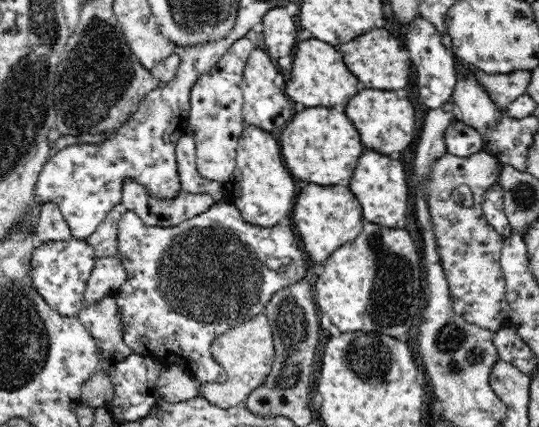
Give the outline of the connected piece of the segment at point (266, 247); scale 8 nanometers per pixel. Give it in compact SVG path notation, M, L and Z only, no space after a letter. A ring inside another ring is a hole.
M227 200L215 203L209 210L198 214L189 220L185 220L177 226L161 228L160 226L147 226L135 211L126 210L118 222L118 254L117 257L122 261L127 278L125 282L113 294L113 300L117 303L120 316L124 327L122 328L122 337L125 344L131 348L132 352L146 357L153 357L163 368L169 368L171 365L177 365L185 371L192 379L197 382L198 389L201 390L201 384L223 384L227 380L228 375L224 368L212 357L210 348L212 342L225 331L243 324L246 320L253 318L255 315L264 312L267 303L276 292L291 284L297 284L297 281L305 281L305 254L303 254L303 243L300 239L295 240L295 230L293 225L275 225L271 228L263 228L257 224L249 224L242 219L239 209ZM267 260L281 260L281 266L277 266L279 270L271 270L271 266L267 264Z

